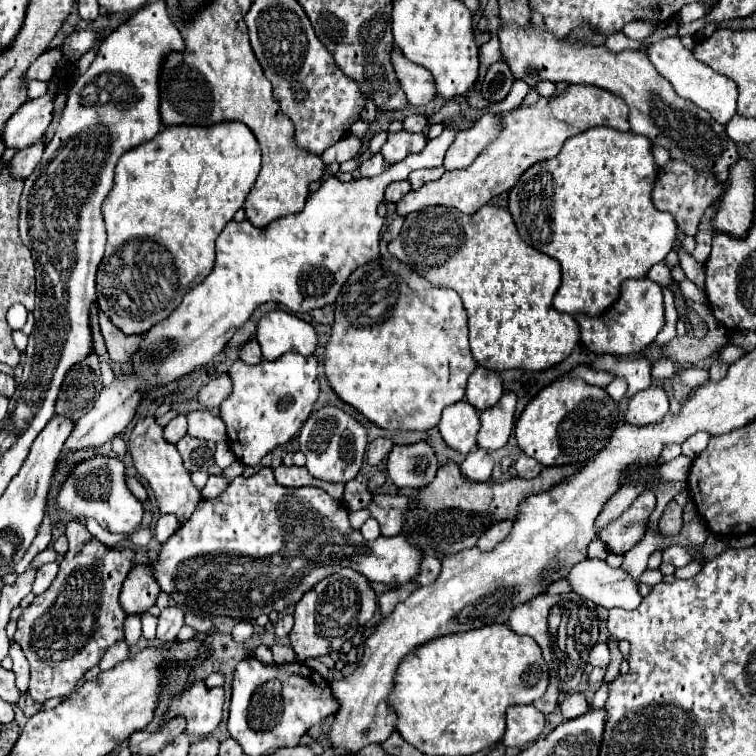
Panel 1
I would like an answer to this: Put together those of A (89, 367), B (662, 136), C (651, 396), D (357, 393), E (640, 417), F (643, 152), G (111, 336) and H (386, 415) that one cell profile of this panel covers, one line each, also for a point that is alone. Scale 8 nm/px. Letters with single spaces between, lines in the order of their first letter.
A
B
C E
D H
F
G

